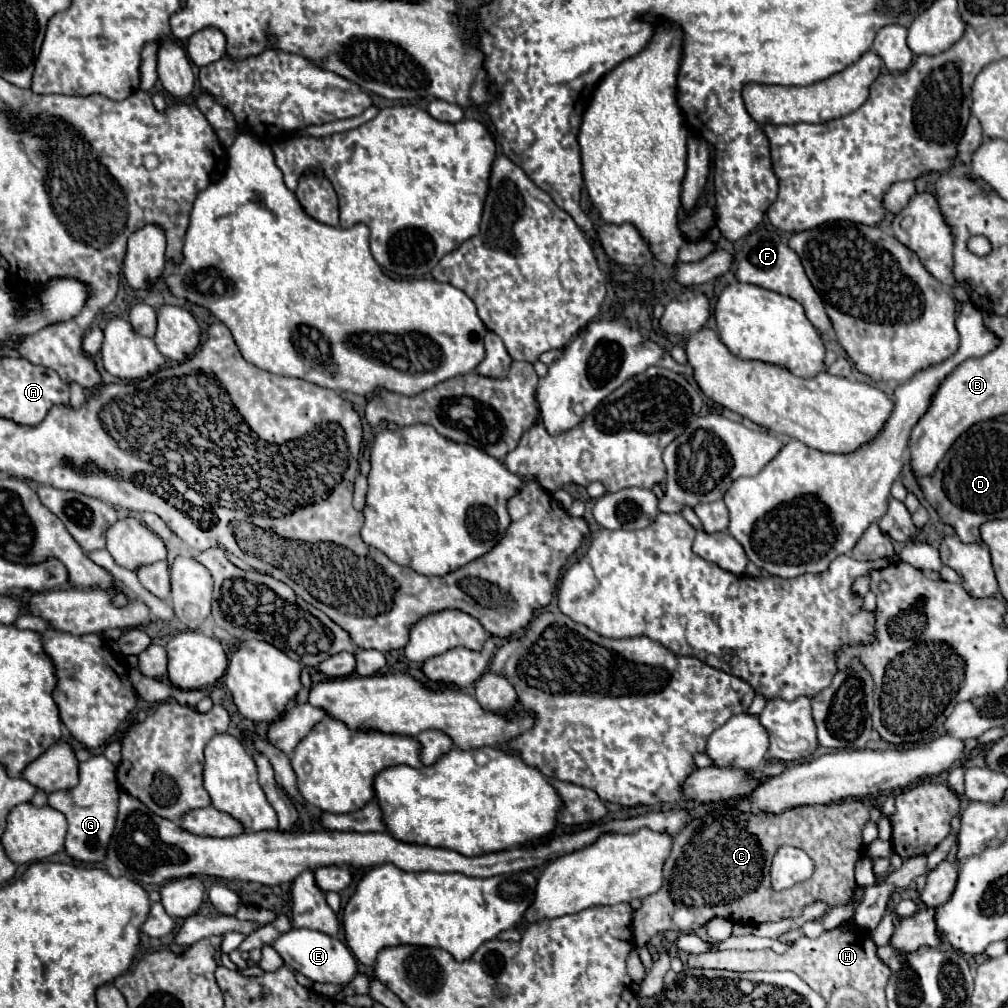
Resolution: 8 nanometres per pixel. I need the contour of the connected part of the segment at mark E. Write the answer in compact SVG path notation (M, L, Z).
M291 928L283 936L279 936L271 946L281 954L281 958L291 970L307 976L313 982L327 982L327 984L343 986L349 980L353 980L353 976L357 974L357 960L351 954L351 950L341 940L331 938L323 932L315 932L307 928Z

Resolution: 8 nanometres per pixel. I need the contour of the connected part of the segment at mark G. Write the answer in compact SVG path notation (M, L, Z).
M91 756L79 764L79 784L75 788L51 792L47 796L47 804L59 810L69 822L65 850L71 858L87 864L103 864L107 860L107 844L115 830L117 802L119 786L115 780L115 766L105 756Z

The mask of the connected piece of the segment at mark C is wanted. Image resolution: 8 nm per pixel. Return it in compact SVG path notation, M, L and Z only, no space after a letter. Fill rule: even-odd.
M845 800L829 806L801 806L795 810L787 810L783 814L741 814L735 810L715 810L699 816L693 820L687 828L683 828L673 838L673 848L669 854L669 860L663 866L663 886L659 892L647 896L641 902L641 908L635 910L633 916L633 940L635 946L645 946L647 940L659 932L665 930L683 930L691 932L701 928L713 918L727 918L731 922L743 922L749 926L789 918L789 916L801 916L801 912L813 904L813 902L825 902L829 908L845 906L851 902L853 890L855 890L855 876L853 868L857 858L861 856L859 850L865 850L861 830L869 822L869 808L863 806L857 800ZM779 846L797 846L803 848L803 852L809 854L809 858L815 862L813 876L797 884L789 890L775 892L769 884L769 864Z

